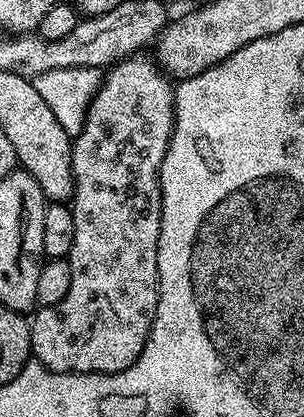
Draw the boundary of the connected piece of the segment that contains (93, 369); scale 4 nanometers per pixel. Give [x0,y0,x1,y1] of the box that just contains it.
[31,53,176,375]

